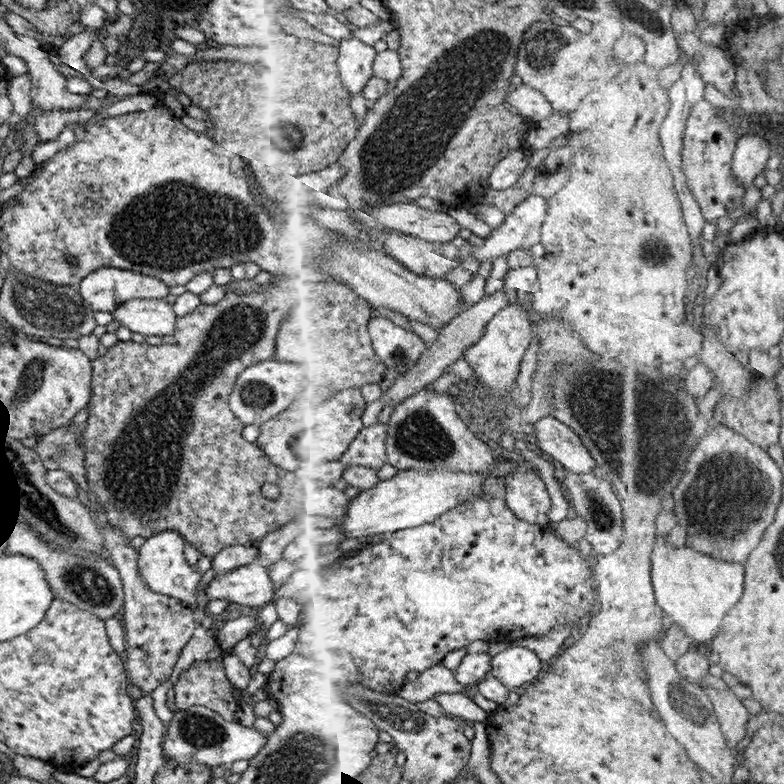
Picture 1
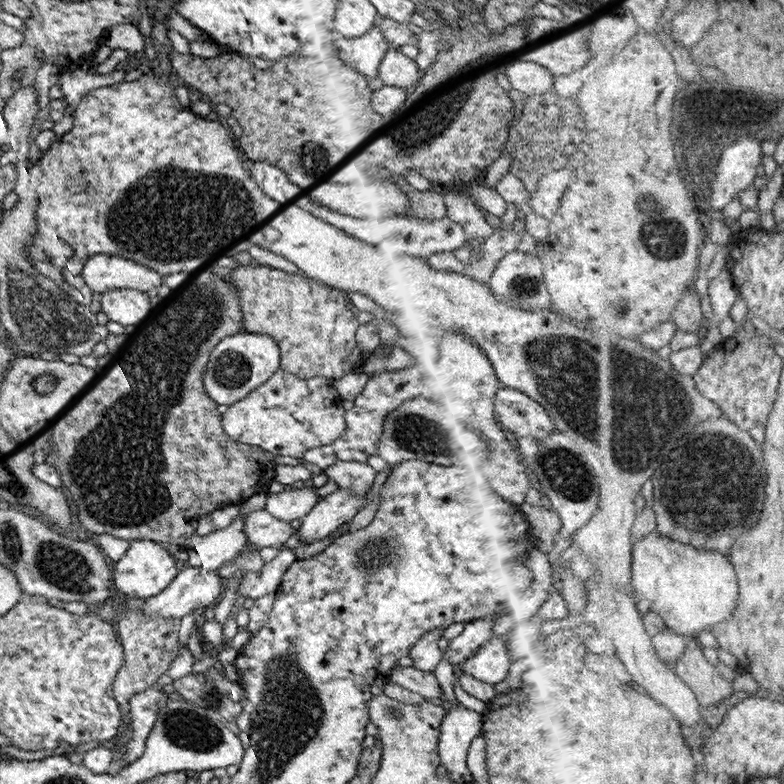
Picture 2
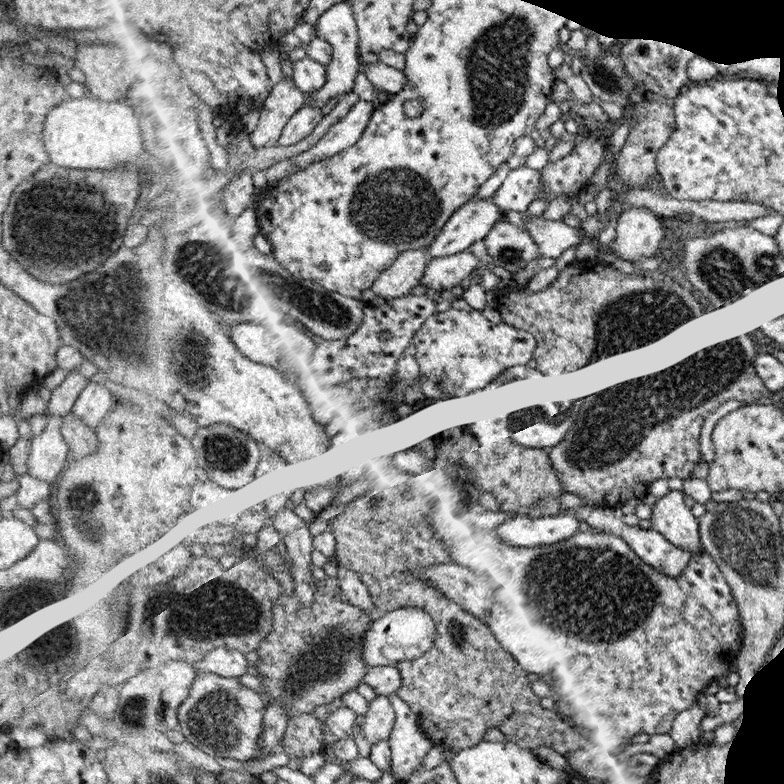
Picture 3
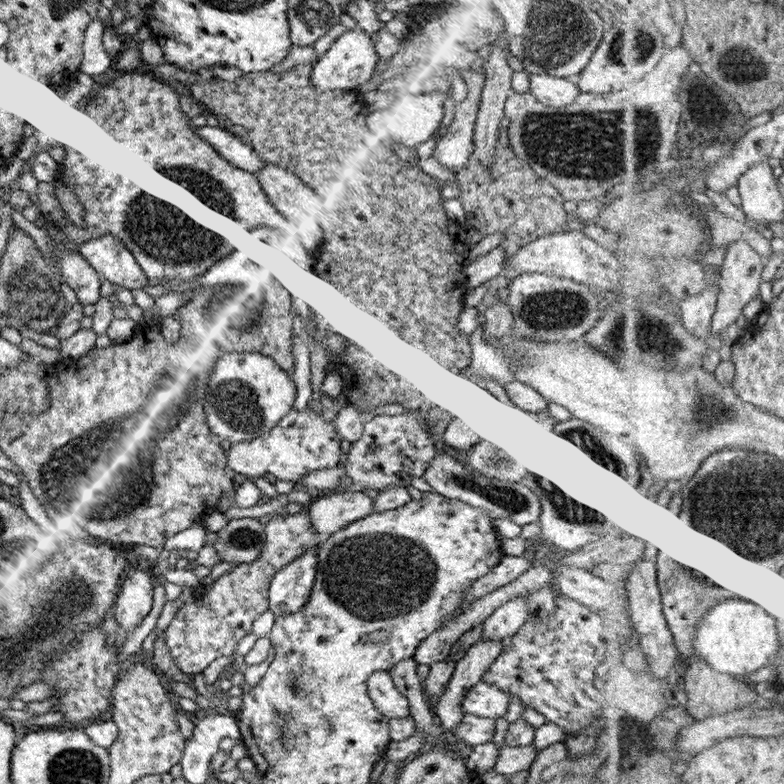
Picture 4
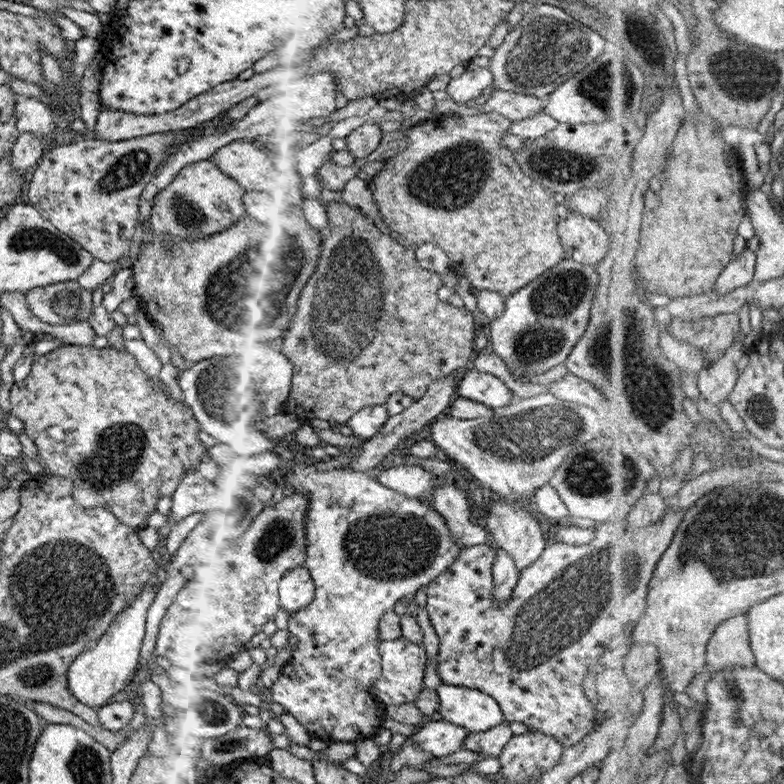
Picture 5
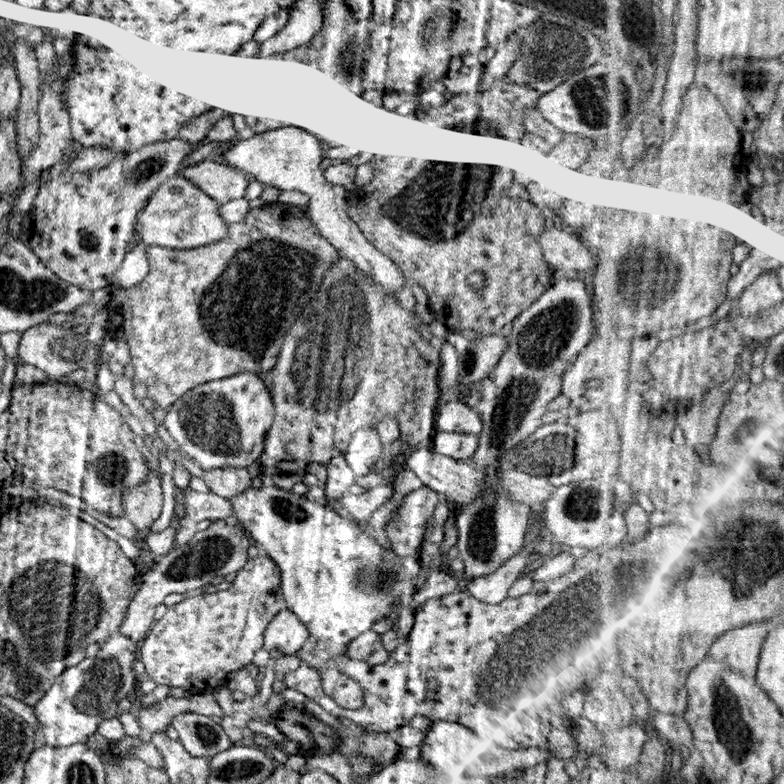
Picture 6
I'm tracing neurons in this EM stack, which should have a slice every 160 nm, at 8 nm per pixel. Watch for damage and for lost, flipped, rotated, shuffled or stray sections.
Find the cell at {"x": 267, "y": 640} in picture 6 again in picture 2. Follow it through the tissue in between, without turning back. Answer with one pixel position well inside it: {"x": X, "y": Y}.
{"x": 331, "y": 512}

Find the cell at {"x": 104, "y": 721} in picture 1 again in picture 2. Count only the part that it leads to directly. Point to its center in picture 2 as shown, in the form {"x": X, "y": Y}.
{"x": 40, "y": 675}

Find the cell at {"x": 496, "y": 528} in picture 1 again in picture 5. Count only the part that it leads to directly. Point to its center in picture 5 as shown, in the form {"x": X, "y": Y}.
{"x": 366, "y": 546}

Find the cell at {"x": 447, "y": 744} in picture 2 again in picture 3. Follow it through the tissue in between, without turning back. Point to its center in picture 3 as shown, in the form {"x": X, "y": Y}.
{"x": 338, "y": 24}

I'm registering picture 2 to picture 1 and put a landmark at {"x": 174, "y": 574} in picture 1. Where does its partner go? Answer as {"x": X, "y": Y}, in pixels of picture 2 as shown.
{"x": 162, "y": 573}

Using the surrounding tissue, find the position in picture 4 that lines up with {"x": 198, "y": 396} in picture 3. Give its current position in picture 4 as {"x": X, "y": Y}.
{"x": 585, "y": 351}

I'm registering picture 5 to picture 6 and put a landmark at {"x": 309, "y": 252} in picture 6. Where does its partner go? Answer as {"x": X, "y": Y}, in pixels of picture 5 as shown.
{"x": 320, "y": 225}

